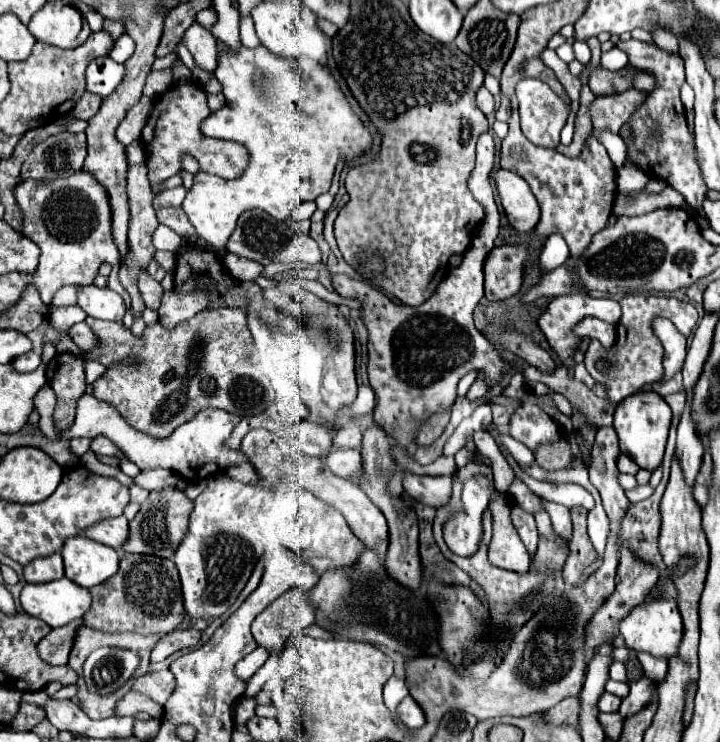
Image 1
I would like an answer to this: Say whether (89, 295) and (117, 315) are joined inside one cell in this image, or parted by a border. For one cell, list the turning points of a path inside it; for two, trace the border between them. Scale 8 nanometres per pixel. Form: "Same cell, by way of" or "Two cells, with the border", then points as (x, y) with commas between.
Same cell, by way of (107, 301)

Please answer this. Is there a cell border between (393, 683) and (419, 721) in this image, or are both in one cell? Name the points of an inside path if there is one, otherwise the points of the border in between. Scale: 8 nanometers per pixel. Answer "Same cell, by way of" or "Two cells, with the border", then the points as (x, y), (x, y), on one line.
Two cells, with the border (407, 729), (406, 725), (399, 719), (396, 708), (405, 697), (409, 696)

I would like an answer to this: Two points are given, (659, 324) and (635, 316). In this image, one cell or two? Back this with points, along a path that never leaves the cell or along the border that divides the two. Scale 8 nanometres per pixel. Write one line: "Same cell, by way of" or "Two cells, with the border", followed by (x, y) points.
Two cells, with the border (652, 322), (652, 330), (657, 334), (658, 338), (661, 340), (661, 343), (664, 347), (664, 359), (662, 362), (664, 373), (663, 378), (660, 381)

